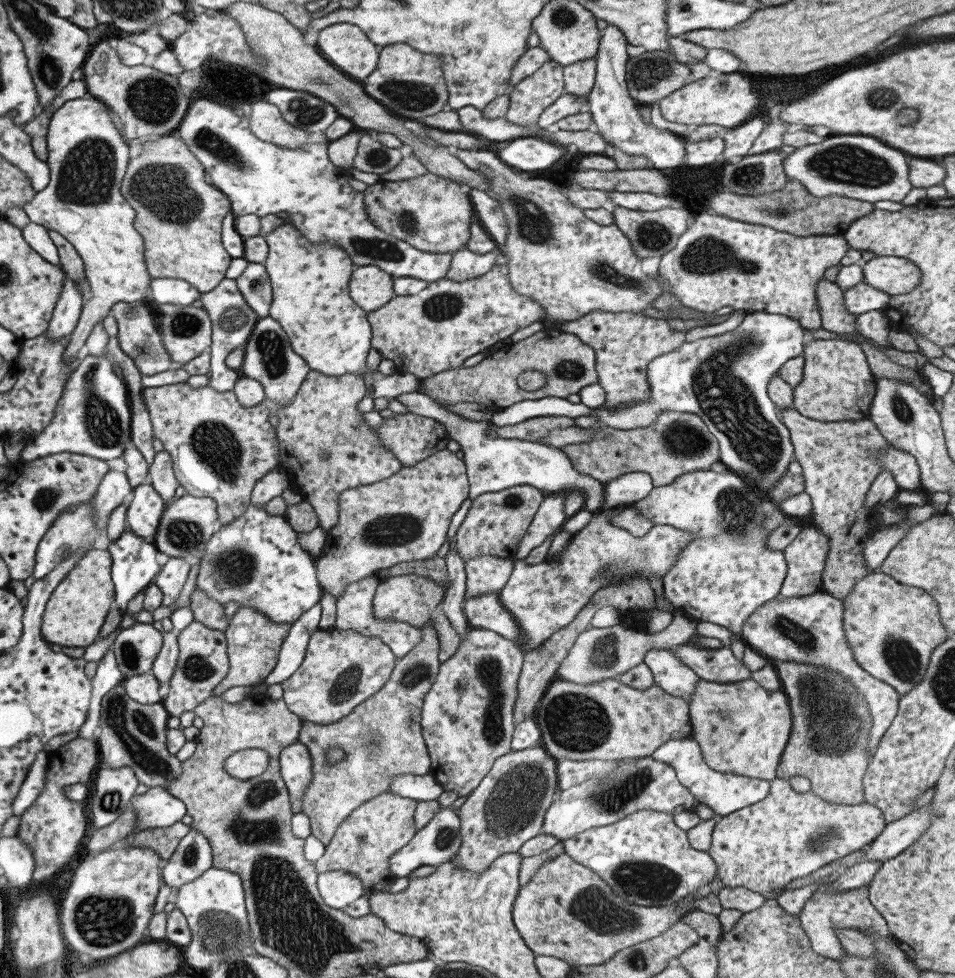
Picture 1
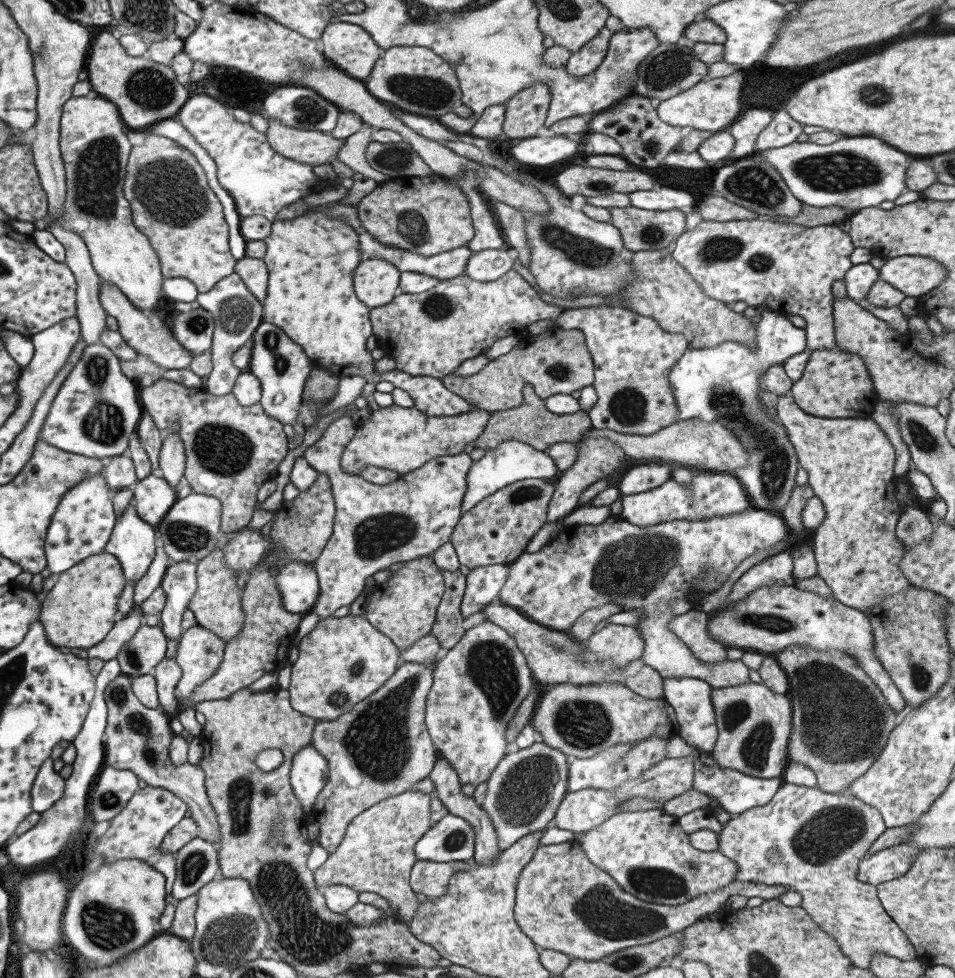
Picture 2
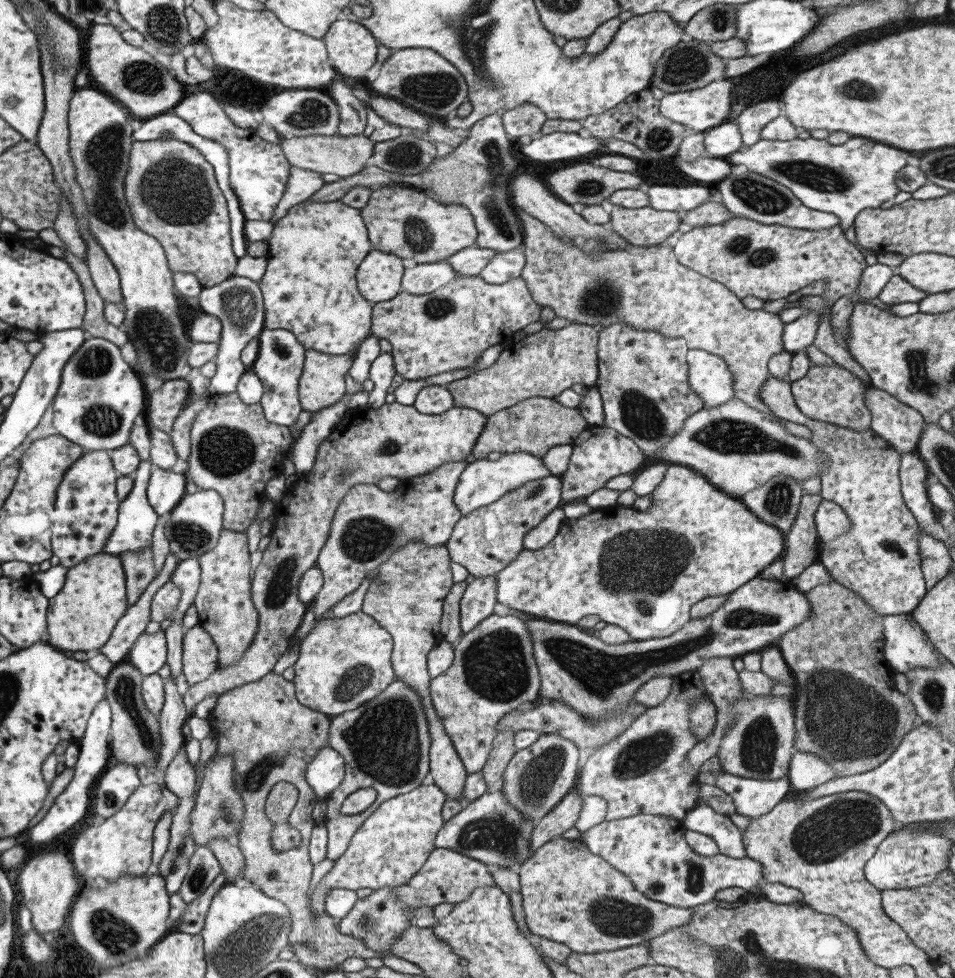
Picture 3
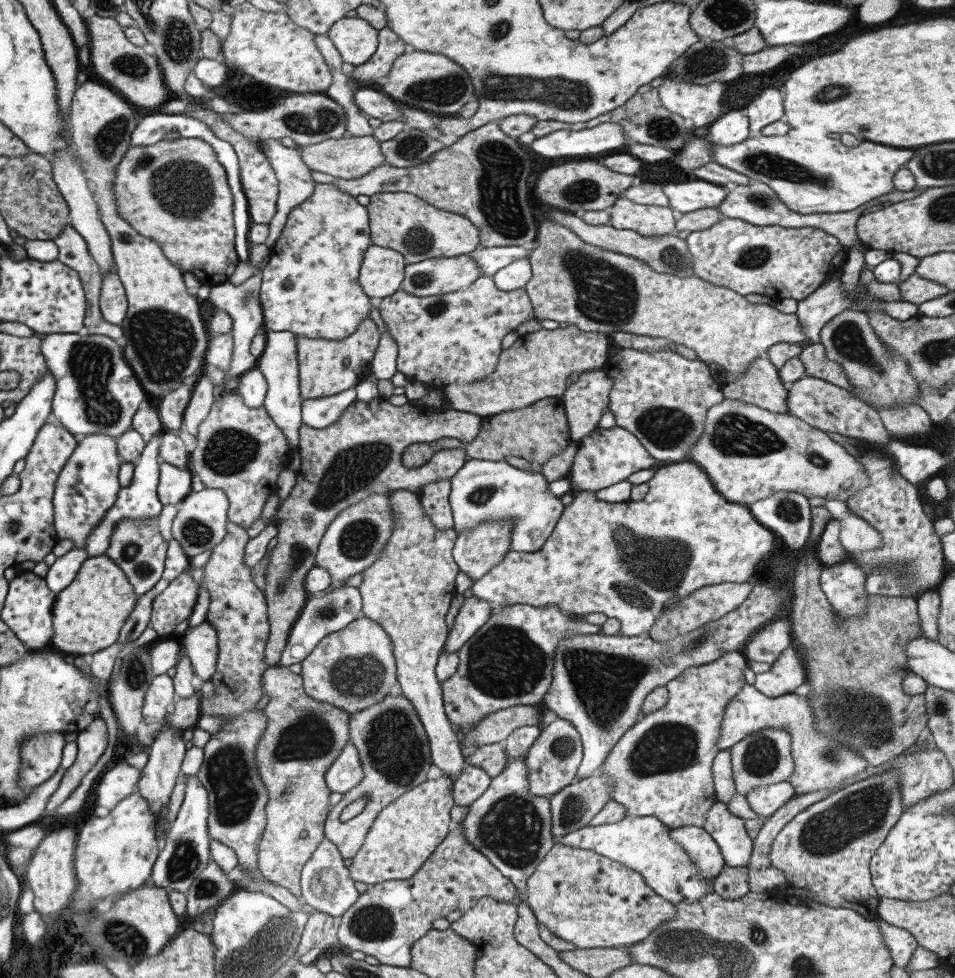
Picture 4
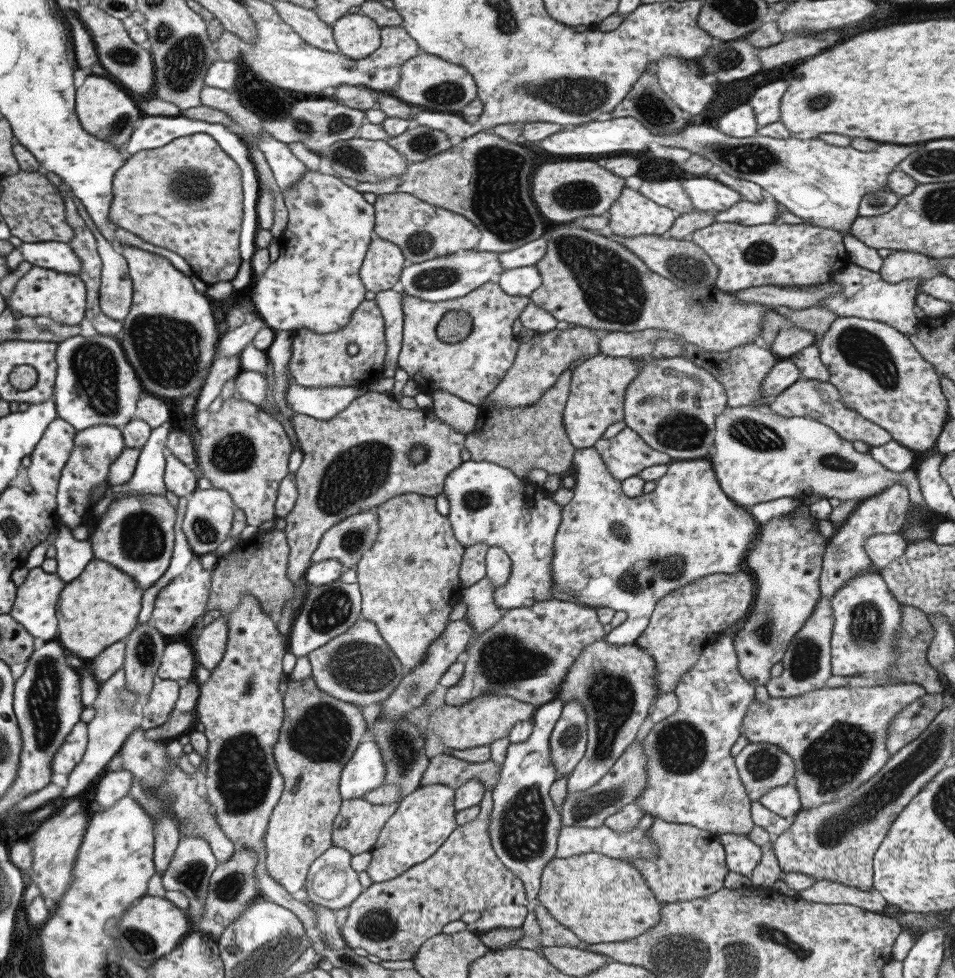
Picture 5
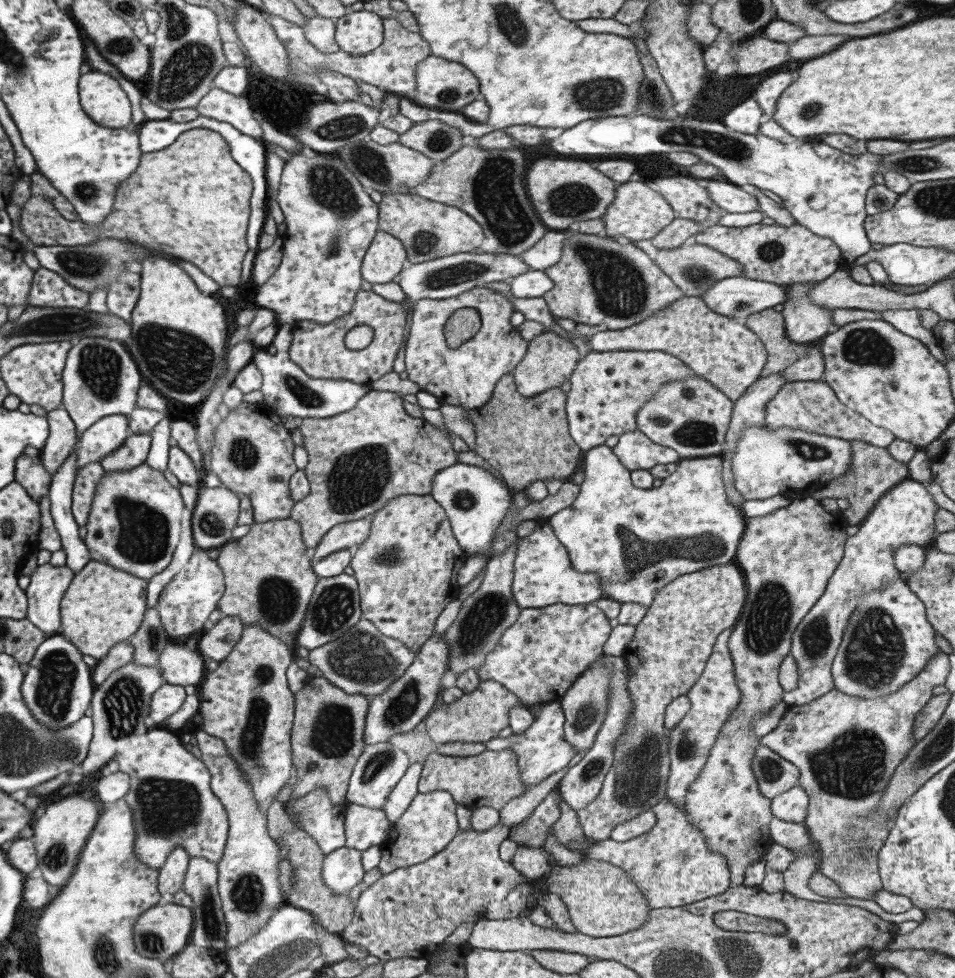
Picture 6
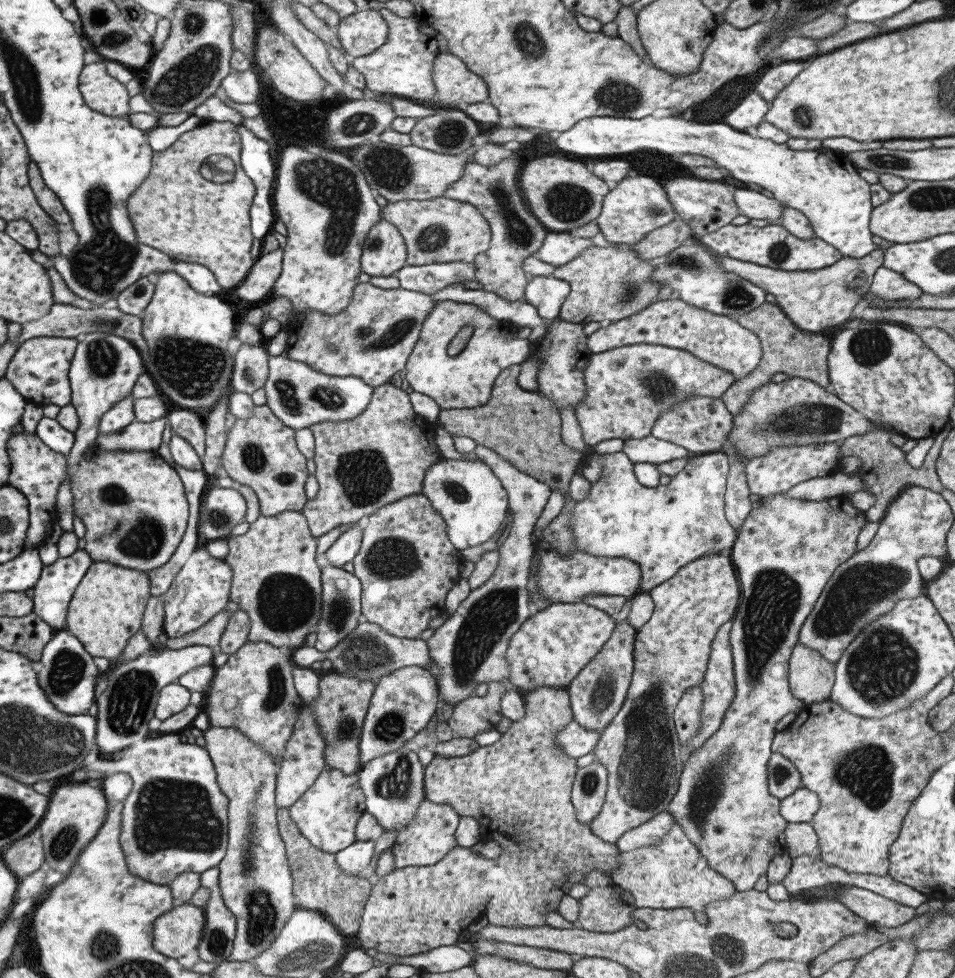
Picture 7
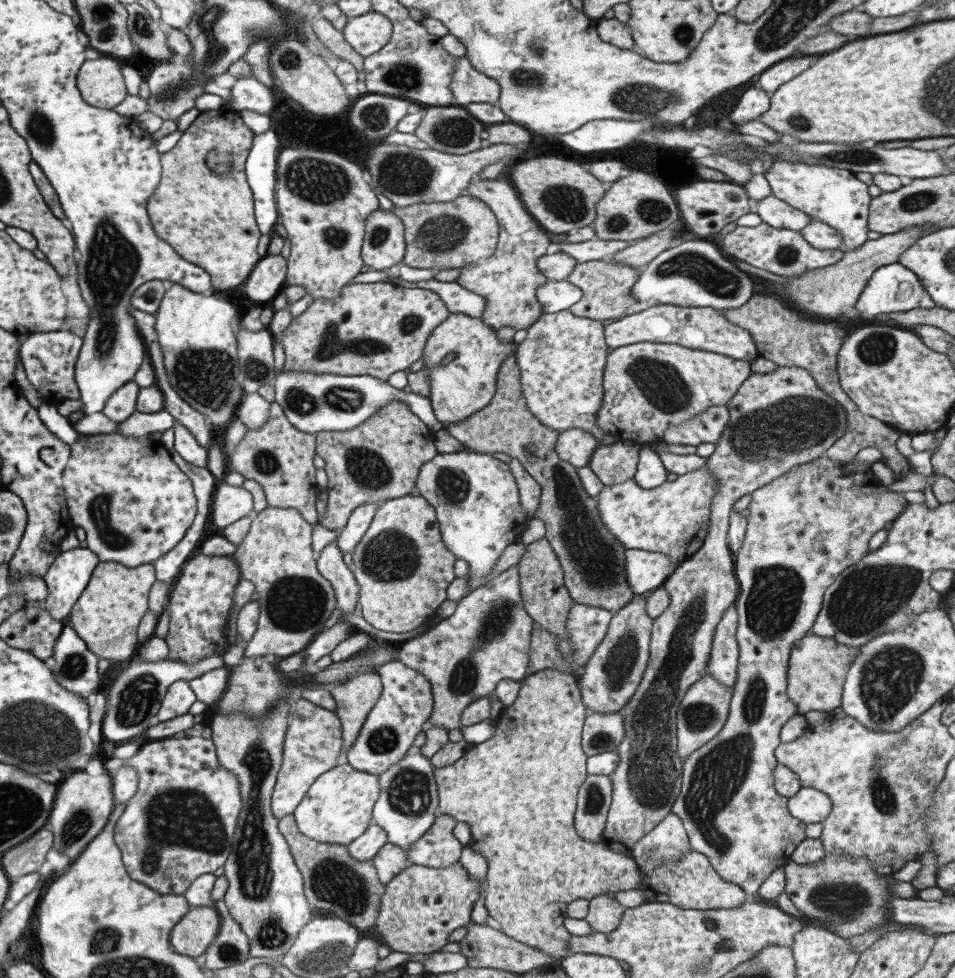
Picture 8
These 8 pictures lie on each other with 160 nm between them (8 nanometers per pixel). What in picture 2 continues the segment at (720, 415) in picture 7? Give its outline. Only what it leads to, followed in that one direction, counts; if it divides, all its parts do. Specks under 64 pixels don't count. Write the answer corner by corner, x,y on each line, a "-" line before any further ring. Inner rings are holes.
599,305
596,307
577,307
563,310
555,318
554,328
561,330
577,329
583,333
585,344
592,359
594,379
592,387
597,400
587,414
593,428
605,428
621,434
640,434
649,436
660,428
674,423
678,408
669,386
668,372
689,346
684,335
665,332
646,316
624,309
621,306

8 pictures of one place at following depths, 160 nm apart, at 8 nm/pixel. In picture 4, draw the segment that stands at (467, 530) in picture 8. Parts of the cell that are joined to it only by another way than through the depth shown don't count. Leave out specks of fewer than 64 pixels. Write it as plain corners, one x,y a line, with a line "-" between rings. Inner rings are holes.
470,459
463,463
463,466
450,476
450,493
448,504
452,512
452,529
457,533
462,530
471,530
486,520
502,520
510,518
512,527
509,531
509,551
535,552
539,550
547,540
549,534
556,525
563,506
560,498
551,496
548,491
548,484
538,468
533,472
523,471
508,464
505,460
475,460

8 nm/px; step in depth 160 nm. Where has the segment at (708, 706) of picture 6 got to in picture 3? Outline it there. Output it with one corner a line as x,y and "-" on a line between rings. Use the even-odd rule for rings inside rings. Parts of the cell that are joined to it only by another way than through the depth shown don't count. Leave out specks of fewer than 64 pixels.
695,670
680,672
671,679
669,694
663,702
635,718
623,734
597,748
577,770
575,790
606,800
605,821
637,814
661,815
682,821
696,806
698,774
693,768
687,768
685,758
698,742
689,730
687,711
691,701
699,701
707,694
702,678

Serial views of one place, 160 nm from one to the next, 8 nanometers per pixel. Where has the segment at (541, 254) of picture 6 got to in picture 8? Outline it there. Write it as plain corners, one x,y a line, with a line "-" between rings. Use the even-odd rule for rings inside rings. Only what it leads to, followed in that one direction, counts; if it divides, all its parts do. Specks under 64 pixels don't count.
594,237
592,240
579,243
558,243
557,252
563,252
573,258
576,263
589,261
605,260
605,257
611,257
617,252
625,249
630,242
619,240
598,240

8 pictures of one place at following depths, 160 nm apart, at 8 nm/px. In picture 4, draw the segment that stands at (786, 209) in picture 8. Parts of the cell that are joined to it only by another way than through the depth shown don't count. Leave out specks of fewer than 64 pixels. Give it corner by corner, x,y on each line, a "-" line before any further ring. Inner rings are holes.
695,180
685,184
667,184
662,189
668,198
669,208
686,213
719,206
728,188
706,180

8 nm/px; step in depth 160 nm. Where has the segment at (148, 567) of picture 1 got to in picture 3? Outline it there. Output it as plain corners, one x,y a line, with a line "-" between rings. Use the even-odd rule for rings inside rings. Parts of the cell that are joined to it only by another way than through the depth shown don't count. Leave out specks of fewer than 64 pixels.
139,461
137,468
133,472
132,487
127,496
118,502
119,508
116,512
116,525
107,536
107,540
103,545
102,552
120,556
121,553
127,551
140,551
142,548
149,547
152,544
152,532
158,516
155,511
148,506
146,495
147,483
150,477
150,467
152,462

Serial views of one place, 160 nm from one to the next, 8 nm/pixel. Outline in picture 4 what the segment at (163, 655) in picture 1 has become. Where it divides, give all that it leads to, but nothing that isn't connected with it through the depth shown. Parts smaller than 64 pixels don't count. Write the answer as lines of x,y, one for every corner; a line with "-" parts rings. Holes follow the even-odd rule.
163,720
157,737
155,737
153,743
147,750
147,762
145,762
145,767
140,770
140,776
136,782
138,788
137,793
148,802
151,814
154,816
155,840
159,845
166,839
166,832
162,829
162,824
164,824
164,816
166,816
168,811
167,807
172,788
176,779
181,775
181,760
183,760
185,751
186,749
183,745
180,730
173,729
171,724
167,724

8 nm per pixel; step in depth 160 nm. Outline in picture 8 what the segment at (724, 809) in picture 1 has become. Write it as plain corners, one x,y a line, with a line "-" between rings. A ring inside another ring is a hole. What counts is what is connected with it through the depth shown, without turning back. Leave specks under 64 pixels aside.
800,787
787,799
789,814
802,823
809,824
825,820
832,807
829,797
814,788

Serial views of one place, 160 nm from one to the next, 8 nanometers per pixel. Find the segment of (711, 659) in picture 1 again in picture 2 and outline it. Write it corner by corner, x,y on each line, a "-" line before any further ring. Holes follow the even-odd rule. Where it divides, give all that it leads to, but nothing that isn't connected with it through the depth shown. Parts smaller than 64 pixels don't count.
753,507
725,516
714,516
709,517
708,519
697,519
694,521
675,519
661,521
660,523
652,524
646,527
638,527
625,519
611,515
607,518
607,520
604,520
596,525
584,524
561,528
557,536
553,539
549,539
538,551
534,553
527,553
524,550
513,562
510,562
507,565
508,573
503,586
498,592
498,598
500,599
501,604
513,607
529,620
532,620
540,625
545,625
546,627
556,631
567,630
573,622
575,622
575,619
578,616
581,616
583,612
593,610
599,606
603,606
604,604
616,604
617,606
620,606
623,611
642,610
640,622
634,626
638,635
643,639
640,658
643,660
643,664
650,666
653,670
656,670
662,678
697,678
699,680
704,680
713,688
727,688
737,686
738,684
747,684
750,682
749,669
739,659
736,661
729,661
728,659
725,659
720,660
720,662
701,662
692,655
692,652
689,648
687,648
687,645
677,635
674,635
674,632
671,629
668,629
668,622
672,622
675,616
671,613
671,608
667,605
667,601
672,598
689,600
690,594
692,594
692,592
696,592
694,586
696,586
698,590
715,591
727,580
727,578
729,578
729,574
740,566
741,562
744,562
744,560
750,556
757,554
760,550
767,550
768,548
771,548
774,544
777,544
780,540
782,540
786,532
787,528
779,514
771,513
767,510
755,509

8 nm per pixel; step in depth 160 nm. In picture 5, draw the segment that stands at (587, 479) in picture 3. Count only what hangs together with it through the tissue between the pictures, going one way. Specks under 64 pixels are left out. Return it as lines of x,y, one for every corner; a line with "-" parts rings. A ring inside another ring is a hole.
622,428
613,438
600,438
594,446
610,475
617,480
635,476
648,466
668,465
673,459
654,451
630,428

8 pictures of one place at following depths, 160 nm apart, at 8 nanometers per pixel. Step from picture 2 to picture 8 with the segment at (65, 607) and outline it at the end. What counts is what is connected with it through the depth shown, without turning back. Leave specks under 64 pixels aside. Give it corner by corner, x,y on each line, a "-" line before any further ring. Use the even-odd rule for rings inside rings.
113,561
100,562
89,579
89,592
81,596
81,604
73,608
66,622
73,625
77,636
98,658
127,660
135,655
139,645
135,632
148,609
148,592
155,579
152,563
127,568

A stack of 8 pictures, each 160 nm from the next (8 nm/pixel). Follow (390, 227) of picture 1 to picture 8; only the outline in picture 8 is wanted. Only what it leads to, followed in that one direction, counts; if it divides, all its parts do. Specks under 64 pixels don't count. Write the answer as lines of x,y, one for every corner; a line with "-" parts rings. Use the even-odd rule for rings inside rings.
462,194
449,202
419,202
390,210
403,224
404,256
401,264
411,268
459,269
489,259
498,240
497,220
491,209
474,196

